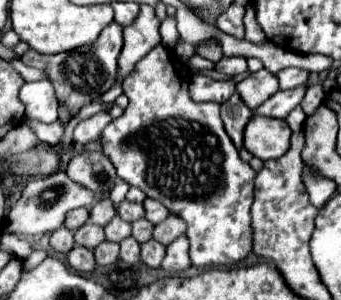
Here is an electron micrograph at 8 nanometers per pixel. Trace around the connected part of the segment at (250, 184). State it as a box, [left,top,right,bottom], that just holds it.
[104,46,256,266]

